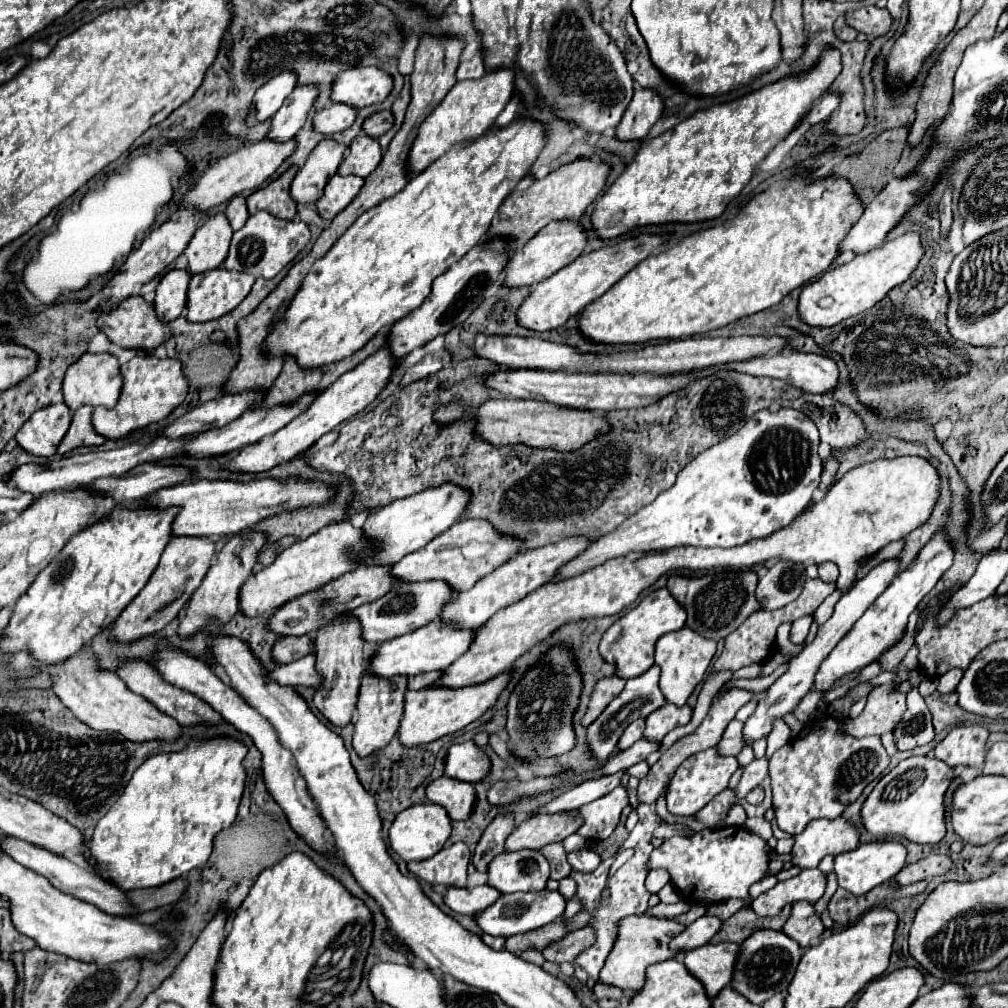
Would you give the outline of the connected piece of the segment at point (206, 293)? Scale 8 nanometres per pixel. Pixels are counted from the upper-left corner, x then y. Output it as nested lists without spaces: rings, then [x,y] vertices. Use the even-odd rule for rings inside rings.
[[[215,268],[203,274],[193,274],[189,282],[189,294],[187,294],[187,320],[189,322],[209,322],[215,318],[221,318],[223,314],[231,312],[235,306],[243,302],[243,298],[251,292],[255,278],[249,274],[237,274],[223,268]]]

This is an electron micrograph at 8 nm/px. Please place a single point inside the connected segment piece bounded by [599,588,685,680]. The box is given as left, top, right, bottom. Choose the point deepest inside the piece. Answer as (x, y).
(628, 644)

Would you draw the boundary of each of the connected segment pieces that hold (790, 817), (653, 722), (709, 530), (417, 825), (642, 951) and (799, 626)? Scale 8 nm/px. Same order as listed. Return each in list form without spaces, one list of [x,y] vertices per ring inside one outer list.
[[[819,716],[811,722],[811,730],[805,736],[791,738],[769,760],[775,820],[791,836],[799,834],[811,820],[837,818],[889,766],[889,754],[879,736],[855,738],[843,732],[841,724],[843,720],[839,718]]]
[[[663,704],[659,710],[647,716],[647,728],[645,738],[653,738],[657,742],[663,740],[667,732],[671,732],[677,726],[685,726],[691,720],[693,708],[691,706],[675,706],[675,704]]]
[[[779,408],[777,412],[759,410],[749,422],[745,422],[737,434],[723,438],[721,442],[709,446],[701,454],[697,454],[679,474],[675,484],[661,492],[651,504],[641,508],[637,514],[627,518],[617,530],[601,536],[581,558],[575,558],[557,574],[555,580],[569,578],[573,574],[581,574],[581,570],[589,570],[599,566],[601,562],[617,556],[625,556],[631,552],[663,552],[677,546],[705,546],[705,548],[733,548],[741,546],[753,538],[763,538],[773,534],[775,530],[793,522],[805,506],[811,504],[813,490],[819,486],[823,460],[819,458],[819,430],[815,422],[805,416],[801,410]]]
[[[427,802],[427,804],[415,804],[415,806],[403,810],[395,818],[393,826],[389,828],[389,844],[391,844],[393,852],[397,852],[405,862],[427,860],[445,846],[449,834],[451,834],[451,818],[447,816],[445,808]]]
[[[627,916],[617,924],[617,938],[615,944],[605,960],[605,966],[599,974],[599,982],[601,984],[609,984],[609,986],[617,986],[623,990],[641,990],[641,986],[645,984],[645,968],[657,962],[663,962],[671,956],[675,956],[669,950],[669,942],[673,936],[677,936],[685,926],[681,926],[675,920],[669,918],[655,918],[655,916]]]
[[[803,616],[803,618],[795,620],[795,622],[793,622],[793,628],[791,628],[789,640],[791,640],[793,644],[803,644],[805,638],[807,638],[807,634],[809,634],[809,626],[811,626],[811,624],[813,624],[813,616]]]

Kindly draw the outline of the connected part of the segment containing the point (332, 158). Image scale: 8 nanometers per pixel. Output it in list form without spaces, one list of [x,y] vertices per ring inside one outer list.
[[[321,140],[313,152],[309,154],[305,166],[297,172],[295,180],[291,182],[291,198],[297,204],[311,204],[323,196],[323,190],[337,174],[337,168],[343,160],[341,144],[335,140]]]

